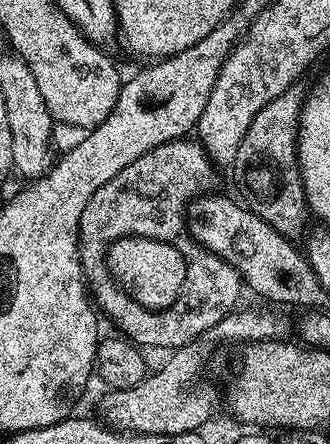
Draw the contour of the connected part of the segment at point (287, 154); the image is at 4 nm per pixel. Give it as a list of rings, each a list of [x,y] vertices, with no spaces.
[[[297,85],[288,87],[282,95],[275,97],[275,101],[263,105],[263,109],[259,109],[259,113],[255,113],[255,121],[251,121],[251,129],[247,129],[247,137],[243,137],[237,150],[235,164],[237,175],[241,178],[246,193],[249,194],[250,201],[248,200],[248,202],[251,204],[253,212],[263,221],[267,221],[267,225],[275,228],[280,235],[285,235],[294,241],[300,240],[301,234],[301,238],[306,234],[307,228],[310,226],[310,224],[308,225],[309,219],[311,220],[309,205],[305,201],[305,186],[301,176],[301,166],[297,160],[301,106],[305,103],[306,97],[306,92],[300,91],[299,88],[300,86]]]

